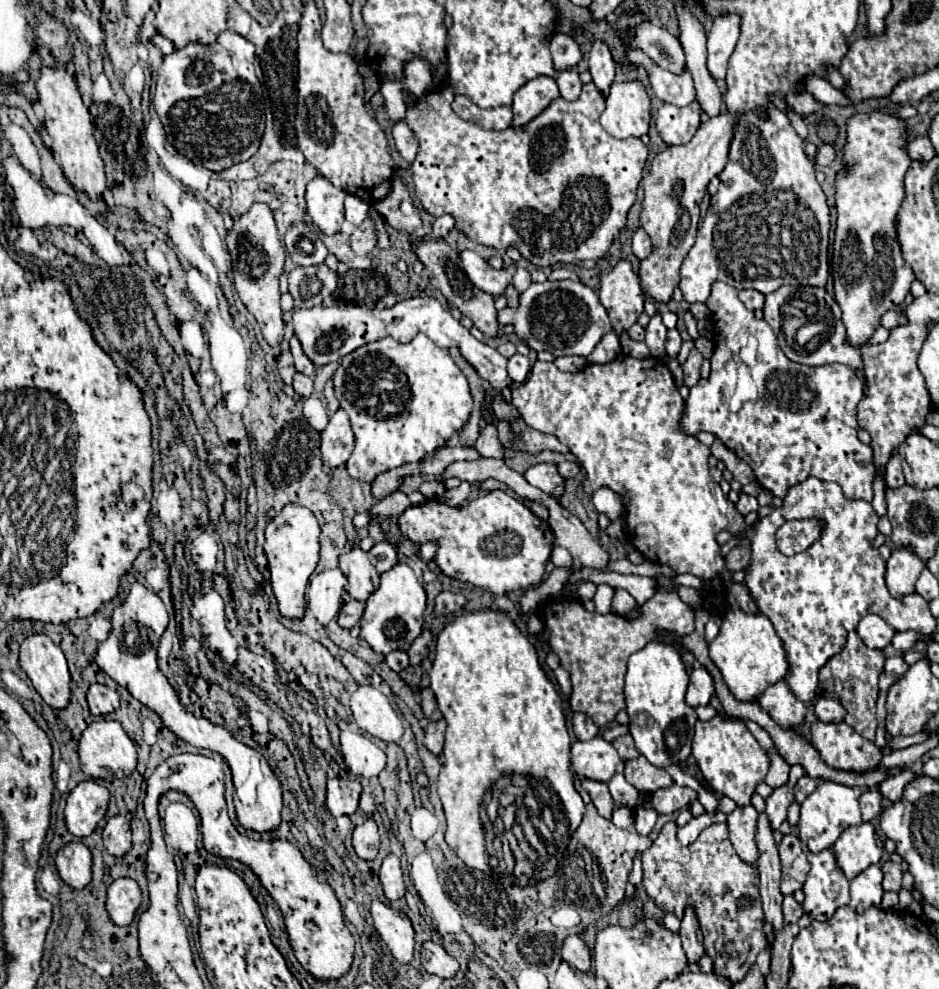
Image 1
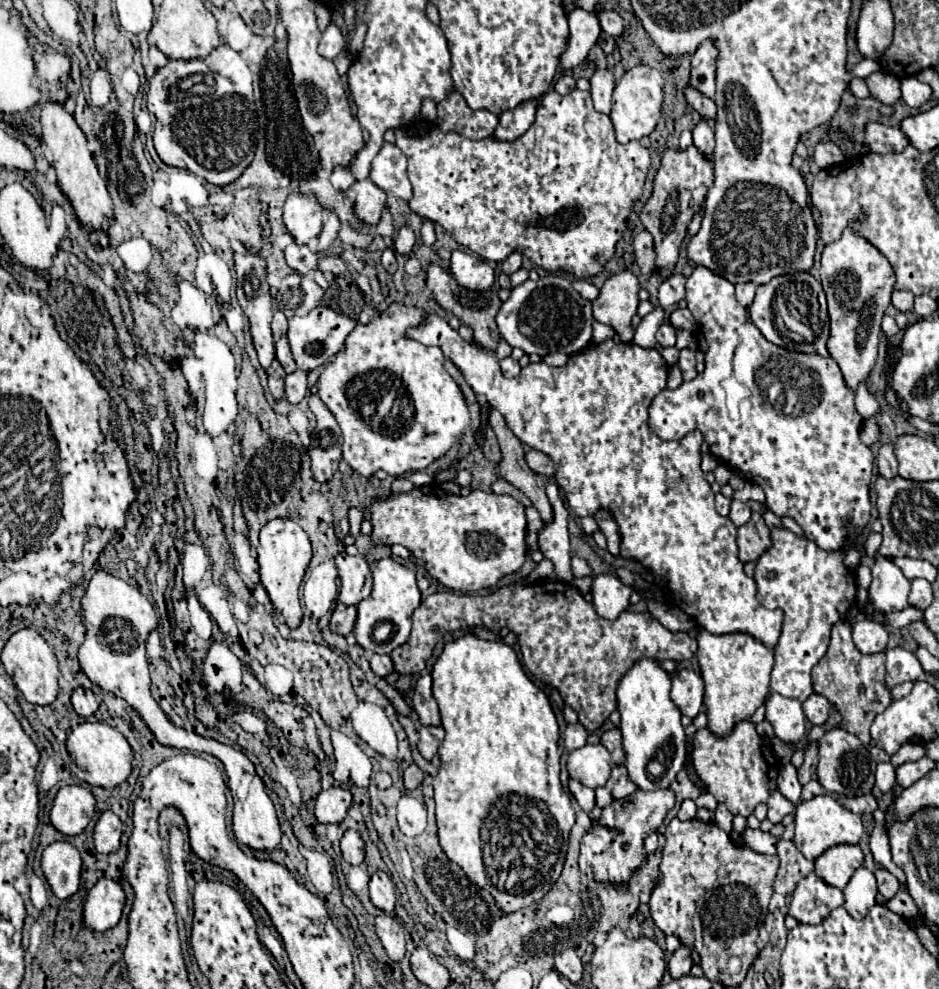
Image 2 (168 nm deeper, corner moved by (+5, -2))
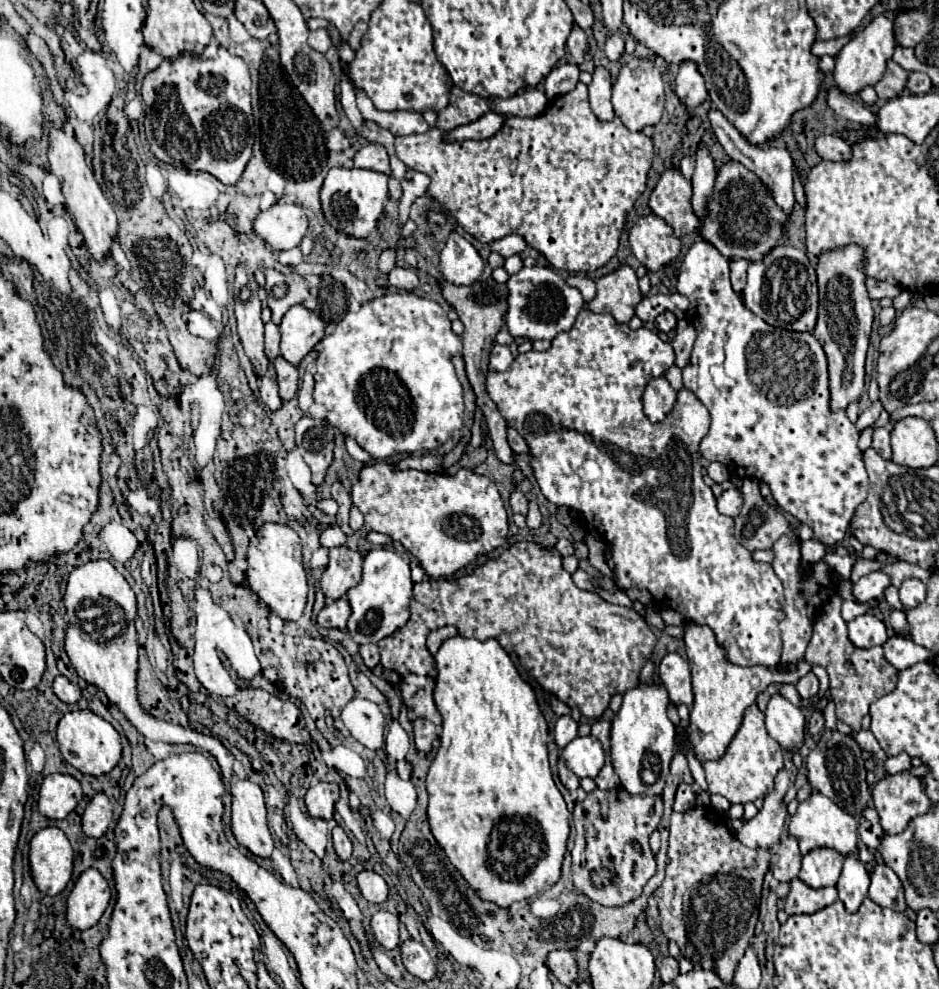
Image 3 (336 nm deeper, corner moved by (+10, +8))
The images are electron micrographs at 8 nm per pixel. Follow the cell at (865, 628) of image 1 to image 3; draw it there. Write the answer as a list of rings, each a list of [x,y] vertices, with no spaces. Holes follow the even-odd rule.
[[[862,614],[862,616],[854,618],[854,620],[850,620],[848,630],[850,630],[850,640],[858,648],[880,646],[880,644],[884,644],[888,640],[884,622],[880,618],[876,618],[876,616],[872,616],[872,614]]]

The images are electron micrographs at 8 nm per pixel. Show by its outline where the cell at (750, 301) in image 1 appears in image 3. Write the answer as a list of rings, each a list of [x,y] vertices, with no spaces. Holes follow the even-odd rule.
[[[746,260],[730,262],[730,280],[732,280],[732,288],[734,288],[736,294],[740,294],[746,286],[746,270],[748,270]]]

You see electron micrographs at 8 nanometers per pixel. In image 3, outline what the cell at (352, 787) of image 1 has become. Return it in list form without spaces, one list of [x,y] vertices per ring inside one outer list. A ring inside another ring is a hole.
[[[320,782],[316,786],[310,786],[306,792],[306,808],[308,814],[314,818],[330,820],[334,816],[334,804],[338,800],[338,784],[332,782]]]

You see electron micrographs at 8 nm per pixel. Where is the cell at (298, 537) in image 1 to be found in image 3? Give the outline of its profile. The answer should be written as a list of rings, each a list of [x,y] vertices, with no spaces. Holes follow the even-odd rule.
[[[268,522],[260,526],[250,540],[248,548],[246,580],[258,598],[274,610],[282,620],[298,620],[306,606],[306,572],[302,566],[302,540],[290,526],[278,526]]]

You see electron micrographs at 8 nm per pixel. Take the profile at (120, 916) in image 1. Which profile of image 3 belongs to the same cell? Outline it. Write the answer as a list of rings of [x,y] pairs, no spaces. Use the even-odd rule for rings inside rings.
[[[88,868],[66,900],[66,920],[74,930],[92,928],[110,904],[110,886],[96,868]]]

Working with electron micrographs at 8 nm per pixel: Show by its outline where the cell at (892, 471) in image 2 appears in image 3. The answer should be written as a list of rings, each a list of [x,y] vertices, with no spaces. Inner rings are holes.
[[[878,428],[878,430],[874,430],[872,448],[874,448],[882,458],[890,460],[892,450],[890,450],[890,432],[888,432],[888,428]]]

